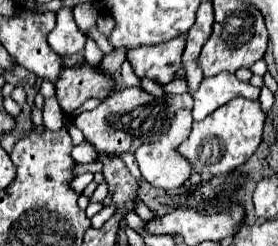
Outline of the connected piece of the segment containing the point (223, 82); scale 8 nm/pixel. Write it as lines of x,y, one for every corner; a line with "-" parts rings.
219,73
219,75
207,77
207,79
203,79
201,87
193,95
193,99
195,99
193,119
195,121
205,119
211,111
229,103
235,97
259,101
259,93
261,93
259,87
253,87
251,83
243,83
231,73

